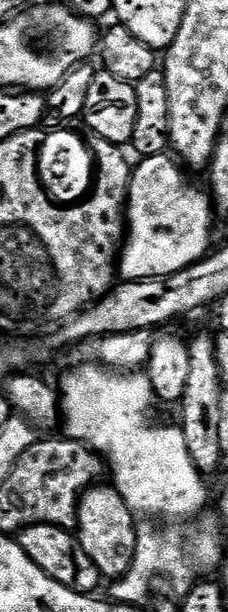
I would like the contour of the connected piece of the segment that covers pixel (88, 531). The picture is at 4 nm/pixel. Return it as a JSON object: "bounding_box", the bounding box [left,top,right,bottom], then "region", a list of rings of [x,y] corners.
{"bounding_box":[76,484,140,580],"region":[[[95,484],[82,495],[82,500],[78,505],[76,537],[78,543],[84,548],[84,552],[88,552],[91,560],[98,565],[103,579],[121,580],[130,571],[130,565],[136,556],[140,526],[139,523],[134,523],[136,515],[117,486],[102,485]]]}

